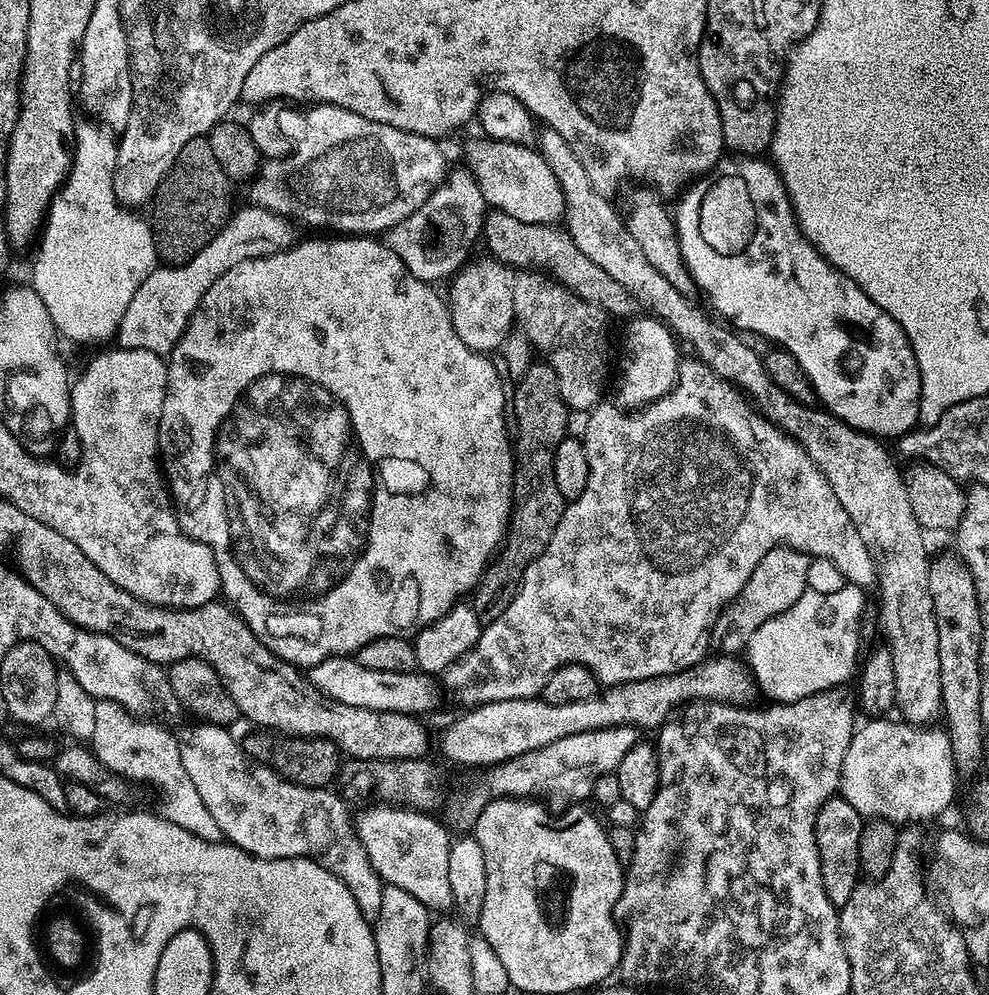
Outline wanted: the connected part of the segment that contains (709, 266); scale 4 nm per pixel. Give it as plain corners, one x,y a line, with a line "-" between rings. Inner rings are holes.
736,158
733,160
736,161
734,161
732,164
732,177
720,176
717,178
717,180
710,181
708,184
708,189
706,189
705,192
703,192
703,190
700,188
693,187
691,189
693,192
690,193
689,196
681,195
679,197
679,200
681,199
680,209
677,211
675,210
674,212
676,234
680,237
680,253
684,259
684,264
688,268
688,273
692,275
693,283
698,288
701,288
701,290
704,291
706,295
708,295
709,302
712,303
713,306
716,307
717,310
725,316
723,319
727,321
727,323
731,325
733,329
739,330
744,334
749,334
748,332
757,332
758,335
765,336
765,338
768,340
776,340
772,342
775,342
777,345
779,345
779,347
783,348
785,352
794,354
794,358
798,358
798,362
802,366
802,370
805,372
805,374
807,374
807,376
810,378
810,382
814,386
817,401
819,401
819,403
823,405
827,411
831,412
832,415
839,418
839,420
846,422
852,428
857,428
860,432
867,432
869,436
875,436
877,438
885,438
884,436
893,436
893,438
899,438
913,431
913,429
917,427
920,418
920,371
918,370
918,362
916,361
916,355
912,349
912,344
910,341
908,341
908,335
904,333
902,326
898,326
898,322
894,322
894,318
892,315
890,315
889,312
883,312
881,308
877,306
875,302
869,298
869,296
867,296
865,292
861,290
860,287
858,287
850,277
845,276
844,273
837,270
837,268
832,267
832,265
829,264
823,256
821,256
820,252
817,251
817,249
813,247
813,245
809,243
807,239
805,239
804,233
800,231
800,227
796,222
796,215
792,211
792,204
788,201
788,192
785,191
784,184
780,181
780,175
776,171
775,167
773,167
773,165
764,158

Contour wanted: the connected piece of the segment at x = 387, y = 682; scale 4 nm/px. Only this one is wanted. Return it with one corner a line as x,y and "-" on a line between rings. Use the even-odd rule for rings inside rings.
330,656
317,665
311,667
308,672
309,680
321,693
331,697
332,700
344,702
348,706
362,706
366,709
378,709
381,711
393,711
400,709
408,715
422,716
422,713
434,709
442,693
439,683
428,676
429,673
417,670
410,674
393,674
380,670
367,669
352,656

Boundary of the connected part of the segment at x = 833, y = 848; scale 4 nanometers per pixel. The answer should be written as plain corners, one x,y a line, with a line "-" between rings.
839,794
829,796
816,815
814,835
818,846
822,886
826,890
826,898
830,898
837,910
843,908
846,902
850,902
850,894
854,894
862,876
858,842
865,823
865,817
860,816
858,810
854,810
854,806
850,806
850,802
846,802

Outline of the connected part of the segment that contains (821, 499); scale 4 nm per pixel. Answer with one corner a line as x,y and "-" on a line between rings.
695,358
686,359
679,365
679,375
675,384
665,396
643,405
639,410
632,410
629,416
624,416
625,409
619,403
607,404
601,402
588,412
586,430
582,437
586,452
586,462
589,463
589,477
586,488
577,500
571,501
565,507
562,518
554,530
554,538
550,538
550,546
530,566
526,566
524,577
516,597
506,606
503,614
499,614
489,624
483,625
477,635
476,643
464,653
463,657
453,660
447,665
442,684
447,687
471,710
482,704
498,702
499,700
530,700
543,693
546,682
554,670
563,664
581,664
595,674
601,685
611,686
625,684
642,678
665,676
686,670
690,666
699,664
705,659
710,648
710,633
714,622
724,611
726,605
731,604
734,597
740,592
742,574
750,568
750,560
740,556
740,547
749,548
753,557
759,558
772,548
793,548
804,553
809,558
821,556
829,560
845,577
847,583
857,584
861,590
877,583
876,569
870,554
858,538
858,530
854,530
854,522
846,510
842,510
842,502
834,498
834,490
830,482
814,466
814,462
802,450
802,446
791,436
785,434
776,425
770,423
759,411
754,410
747,395
741,392
736,385
715,374
703,362

